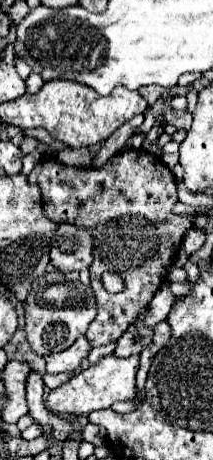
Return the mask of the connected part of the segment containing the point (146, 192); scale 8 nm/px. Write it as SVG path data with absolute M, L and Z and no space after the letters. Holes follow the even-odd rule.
M127 148L113 156L103 168L75 168L65 166L55 158L43 158L35 170L27 176L29 184L39 186L43 196L43 212L49 220L63 224L75 224L77 228L89 228L93 236L93 264L91 264L91 288L97 300L97 316L89 326L85 338L91 346L101 346L115 342L125 328L137 318L137 312L149 304L153 294L159 290L163 280L179 254L179 242L183 242L185 232L193 226L195 214L173 214L173 206L177 204L177 182L173 172L153 154L145 150ZM103 272L117 272L125 280L125 288L117 294L105 292L101 288Z

